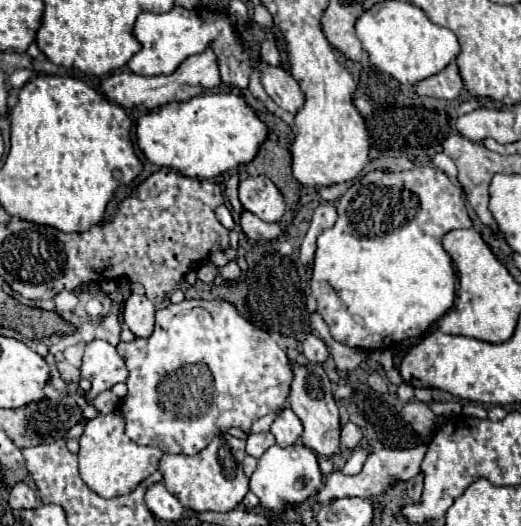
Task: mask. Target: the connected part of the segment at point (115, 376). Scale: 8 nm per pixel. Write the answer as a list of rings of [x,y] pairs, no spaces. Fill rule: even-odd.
[[[94,340],[86,346],[80,372],[92,382],[88,398],[94,398],[98,392],[110,390],[114,384],[128,380],[124,360],[112,344],[106,344],[106,340]]]

